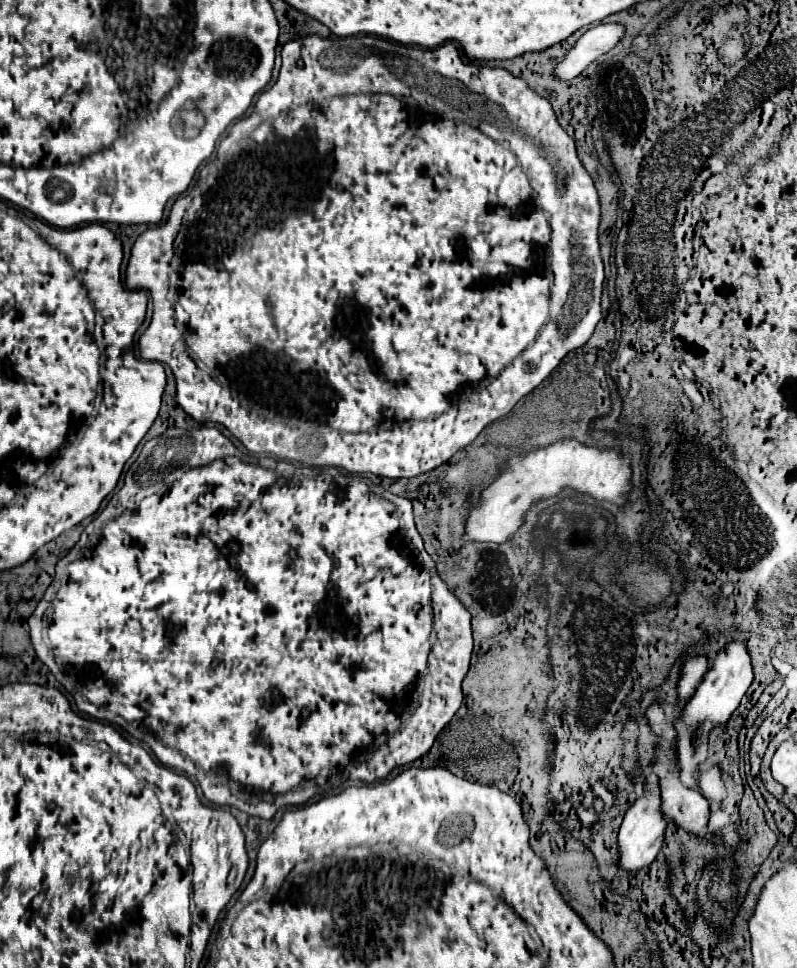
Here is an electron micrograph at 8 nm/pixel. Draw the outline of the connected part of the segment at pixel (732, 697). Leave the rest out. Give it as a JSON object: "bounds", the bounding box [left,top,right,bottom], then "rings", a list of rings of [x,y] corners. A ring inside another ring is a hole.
{"bounds":[681,640,753,738],"rings":[[[731,640],[723,650],[717,652],[717,658],[713,660],[711,670],[707,672],[707,676],[699,684],[697,692],[693,694],[693,698],[685,704],[685,708],[681,712],[681,718],[687,724],[689,738],[693,738],[697,732],[701,732],[707,720],[709,720],[709,726],[725,724],[729,720],[729,716],[733,714],[733,710],[739,706],[739,702],[745,696],[751,682],[753,682],[753,666],[751,666],[747,644],[743,640]]]}

